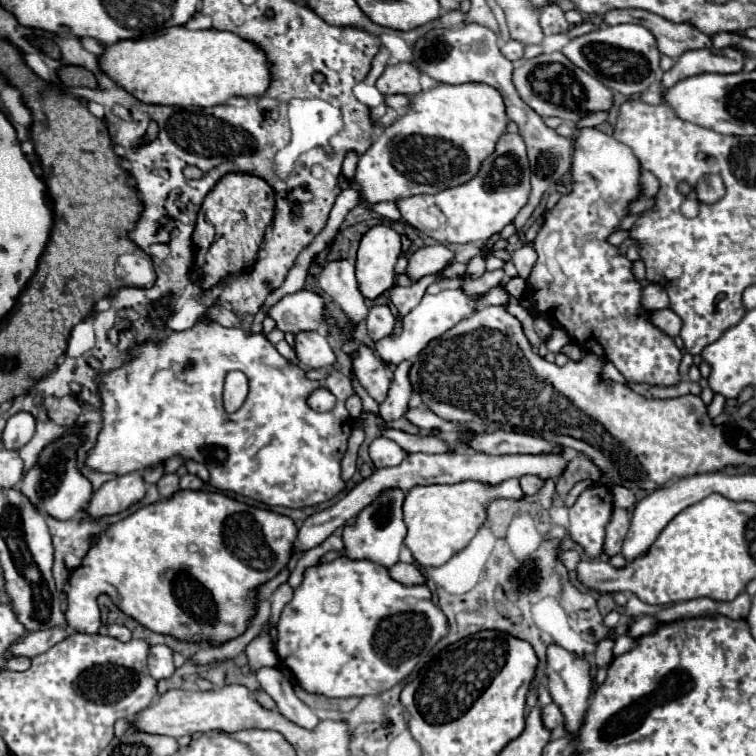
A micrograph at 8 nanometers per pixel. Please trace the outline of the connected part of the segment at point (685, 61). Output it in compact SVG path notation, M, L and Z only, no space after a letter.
M703 48L703 50L689 50L685 52L675 66L665 72L663 76L663 86L669 88L673 82L679 82L681 78L689 78L693 74L703 74L703 72L717 72L717 74L733 74L741 72L743 68L745 54L739 48Z

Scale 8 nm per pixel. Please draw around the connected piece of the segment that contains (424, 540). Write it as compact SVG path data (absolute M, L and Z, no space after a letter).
M517 478L505 480L497 486L485 486L483 482L457 482L457 484L429 484L429 486L413 486L405 498L403 514L407 524L405 546L413 552L415 560L421 566L441 566L453 554L461 552L477 534L479 526L475 526L475 516L485 518L485 510L489 500L493 498L511 498L523 500L523 490Z

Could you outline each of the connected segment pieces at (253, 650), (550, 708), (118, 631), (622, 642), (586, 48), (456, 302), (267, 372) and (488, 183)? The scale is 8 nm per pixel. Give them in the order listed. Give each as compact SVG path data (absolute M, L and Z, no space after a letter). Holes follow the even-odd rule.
M265 626L265 630L249 642L245 654L253 670L259 670L261 666L277 666L281 662L277 652L273 650L273 638L269 636L269 626Z
M547 704L543 706L543 722L545 722L545 728L553 730L557 728L559 724L563 724L563 714L561 714L561 708L557 704Z
M109 624L107 626L107 634L113 636L113 638L117 638L117 640L123 640L123 642L131 640L131 632L125 626L121 626L121 624Z
M619 636L619 638L615 640L613 654L615 654L615 656L621 656L621 654L633 650L635 646L637 646L637 640L635 640L635 638L631 638L631 636Z
M617 24L605 26L601 30L589 32L585 36L573 38L561 50L575 66L603 82L609 90L621 92L625 96L645 92L657 78L661 52L657 48L655 36L641 24Z
M457 288L457 290L441 290L435 296L425 294L421 298L421 302L409 314L403 316L401 332L381 338L375 344L375 350L381 356L381 360L387 362L387 364L397 366L403 360L413 360L431 340L435 340L441 334L445 334L447 330L451 330L459 320L469 318L477 308L479 308L479 296L467 296L461 288Z
M165 296L165 298L161 298L159 302L155 302L155 308L149 312L151 326L157 328L157 330L161 330L161 332L163 332L163 338L161 338L159 342L151 342L151 340L149 340L149 342L143 342L143 344L137 344L137 346L131 350L131 358L129 358L121 368L115 368L115 370L109 370L109 372L99 374L97 384L99 384L99 396L101 396L101 402L103 402L103 406L101 406L103 428L101 428L101 432L99 432L99 436L97 436L95 446L93 446L93 448L89 450L89 454L87 454L85 464L87 464L89 468L93 468L93 470L99 470L99 472L129 474L129 472L143 472L145 468L155 466L157 462L165 462L165 460L169 460L171 456L181 454L183 458L191 458L191 460L201 462L201 464L207 466L207 470L209 470L209 474L211 474L211 476L209 476L209 484L211 484L213 488L217 488L217 490L231 490L231 492L235 492L235 494L249 496L249 498L259 500L259 502L265 502L265 504L269 504L269 506L287 506L287 508L317 506L317 504L327 502L329 498L337 496L337 494L347 486L345 480L341 478L341 462L339 462L339 458L343 458L343 454L345 454L345 450L347 450L347 438L349 438L349 434L351 434L351 418L349 418L349 412L347 412L347 408L345 408L345 400L347 400L351 394L355 394L353 384L351 384L351 378L345 376L345 374L341 374L341 372L335 370L335 368L329 368L329 370L327 370L327 378L323 378L323 380L309 380L309 378L305 376L305 370L303 370L301 366L289 362L287 358L283 358L283 356L277 352L275 344L267 340L267 336L265 336L263 330L261 330L261 332L251 332L251 330L247 332L247 330L243 330L243 328L225 328L225 326L221 326L221 324L217 324L217 322L205 322L203 318L199 318L189 330L183 330L183 332L169 330L169 328L167 328L167 322L165 322L167 316L171 314L169 302L171 302L171 296ZM231 370L243 372L243 374L247 376L247 380L249 380L249 394L247 394L247 400L245 400L245 404L243 404L237 412L233 412L233 414L225 412L225 408L223 408L223 396L221 396L221 392L223 392L223 378L225 378L227 372L231 372ZM319 386L329 388L329 390L337 396L337 406L335 406L333 410L329 410L329 412L315 412L315 410L311 410L311 408L307 406L307 396L309 396L309 392L315 390L315 388L319 388Z
M501 134L493 154L489 154L475 178L455 188L441 190L439 194L421 194L395 200L401 220L415 226L419 232L439 242L467 244L487 240L491 234L501 232L517 212L527 204L531 182L529 182L529 160L527 150L519 134Z

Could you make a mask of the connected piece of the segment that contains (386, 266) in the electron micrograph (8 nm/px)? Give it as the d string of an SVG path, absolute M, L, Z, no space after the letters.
M375 226L363 238L357 252L357 280L365 298L377 298L395 284L395 262L401 254L401 238L389 226Z

